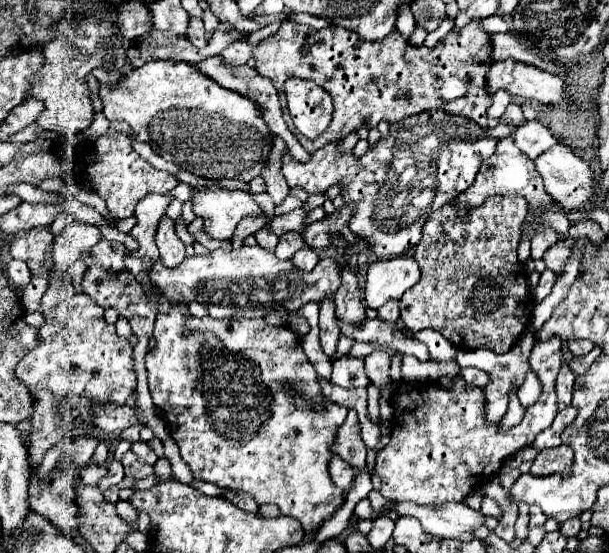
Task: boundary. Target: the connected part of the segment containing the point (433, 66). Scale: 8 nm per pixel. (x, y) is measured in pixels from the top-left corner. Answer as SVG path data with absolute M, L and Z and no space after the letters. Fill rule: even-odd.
M480 19L460 31L450 31L434 48L412 47L398 31L382 41L370 43L338 25L328 25L326 29L316 31L306 25L284 21L276 35L264 39L256 47L254 59L256 71L268 77L280 95L288 129L310 155L328 143L356 133L360 127L374 129L380 121L392 125L408 115L418 115L430 109L466 117L476 121L482 129L488 129L486 109L490 105L490 95L486 93L486 71L492 57L490 33L480 29ZM288 77L312 79L332 95L334 117L322 137L306 139L294 127L282 89Z

